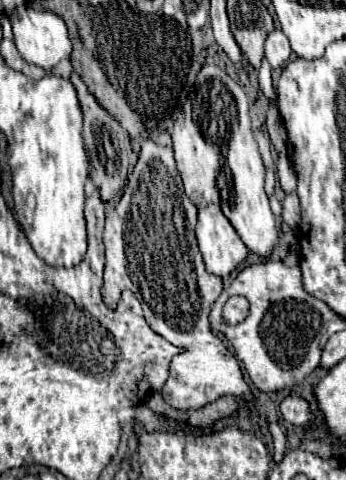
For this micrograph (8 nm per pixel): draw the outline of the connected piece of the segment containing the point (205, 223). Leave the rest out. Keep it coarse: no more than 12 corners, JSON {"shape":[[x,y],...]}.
{"shape":[[215,204],[195,232],[205,266],[227,278],[249,254]]}

